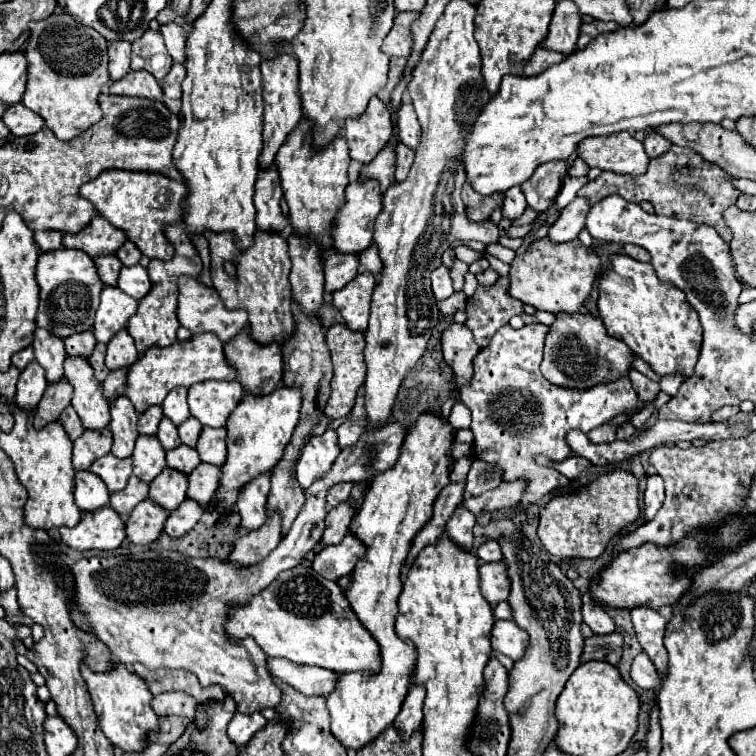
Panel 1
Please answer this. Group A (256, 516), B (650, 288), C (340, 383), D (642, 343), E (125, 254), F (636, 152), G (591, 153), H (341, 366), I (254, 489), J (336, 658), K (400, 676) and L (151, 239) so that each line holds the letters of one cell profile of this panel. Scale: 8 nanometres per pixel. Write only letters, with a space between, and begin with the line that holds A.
A I
B D
C H
E
F G
J
K
L

